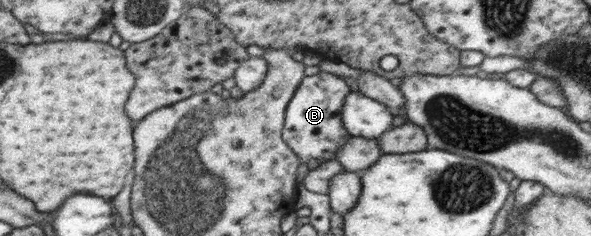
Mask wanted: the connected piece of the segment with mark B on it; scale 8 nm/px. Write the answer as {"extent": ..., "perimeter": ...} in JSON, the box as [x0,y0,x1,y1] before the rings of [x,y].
{"extent":[282,71,350,164],"perimeter":[[[322,71],[311,76],[305,75],[302,79],[286,107],[282,138],[304,164],[312,159],[334,159],[338,148],[346,143],[346,140],[350,140],[342,121],[342,107],[350,93],[350,87],[344,79],[332,73]]]}

